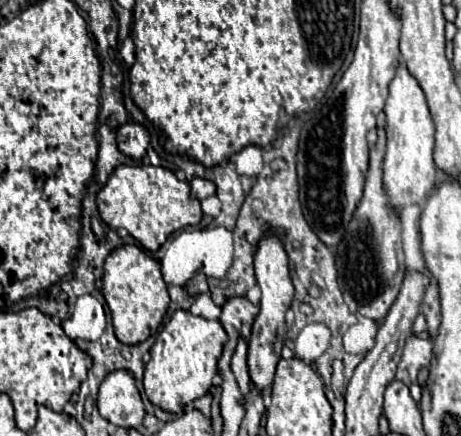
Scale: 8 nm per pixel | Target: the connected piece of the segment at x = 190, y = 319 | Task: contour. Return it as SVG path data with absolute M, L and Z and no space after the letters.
M177 309L151 347L151 361L145 365L145 395L163 411L181 413L183 407L203 397L217 375L217 359L227 343L225 329L219 321L195 317L185 309Z

